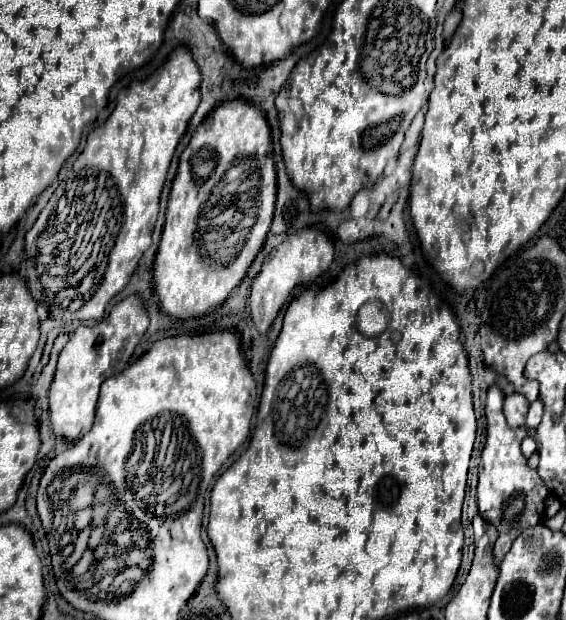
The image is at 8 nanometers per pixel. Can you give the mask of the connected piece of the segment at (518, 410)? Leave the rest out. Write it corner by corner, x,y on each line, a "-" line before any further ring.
511,393
505,397
505,419
511,427
521,427
525,425
525,417
529,411
529,401
523,399
519,393

